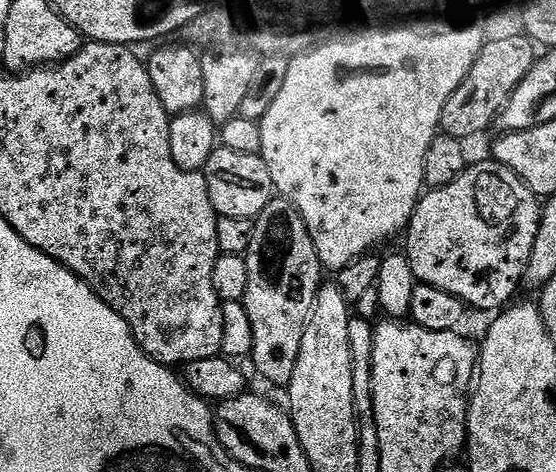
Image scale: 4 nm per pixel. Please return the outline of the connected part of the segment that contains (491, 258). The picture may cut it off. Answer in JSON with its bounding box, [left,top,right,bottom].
[405,161,540,313]

